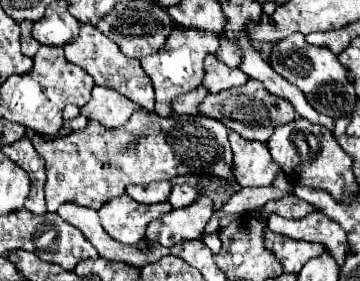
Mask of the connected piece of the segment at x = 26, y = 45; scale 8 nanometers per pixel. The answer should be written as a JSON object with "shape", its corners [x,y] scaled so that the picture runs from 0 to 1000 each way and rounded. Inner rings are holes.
{"shape":[[[67,75],[67,82],[56,82],[56,103],[61,103],[61,132],[56,132],[61,189],[67,189],[72,203],[94,203],[94,196],[100,196],[100,181],[111,174],[111,153],[83,125],[89,75]]]}

